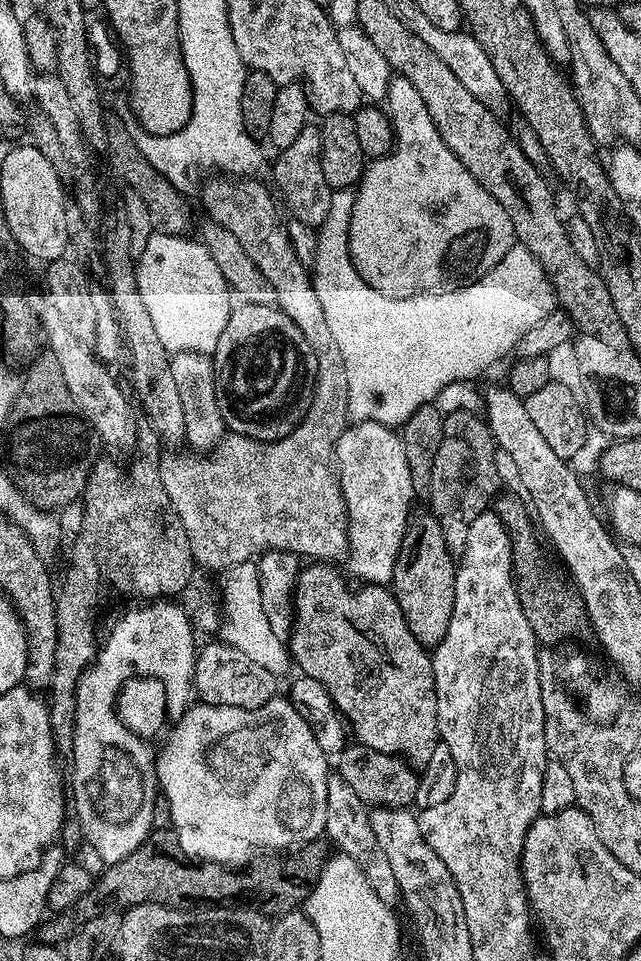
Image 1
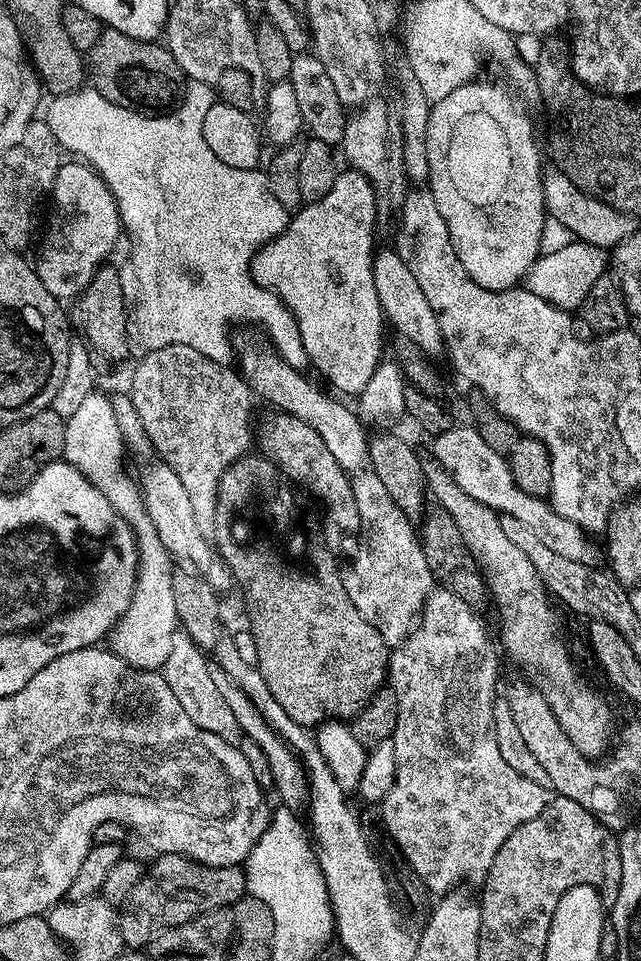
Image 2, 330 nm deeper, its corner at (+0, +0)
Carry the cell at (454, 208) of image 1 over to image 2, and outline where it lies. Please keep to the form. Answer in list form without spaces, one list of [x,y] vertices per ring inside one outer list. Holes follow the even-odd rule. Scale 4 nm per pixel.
[[[473,82],[463,84],[458,90],[454,90],[456,100],[448,100],[442,98],[435,101],[434,104],[434,123],[436,124],[436,136],[443,140],[470,140],[472,144],[472,168],[468,166],[456,166],[456,190],[447,190],[450,192],[447,196],[447,202],[454,202],[450,208],[450,238],[454,250],[458,254],[458,258],[462,262],[462,266],[466,270],[466,274],[470,274],[470,278],[474,278],[474,282],[478,282],[478,286],[482,286],[486,290],[494,290],[495,292],[506,292],[509,288],[515,288],[527,277],[530,266],[536,261],[537,256],[541,255],[539,250],[539,238],[542,237],[543,226],[546,221],[546,209],[544,206],[544,177],[542,175],[542,163],[540,164],[540,144],[536,141],[536,128],[532,125],[532,116],[524,109],[524,104],[513,91],[511,87],[500,84],[480,84],[481,82]]]

